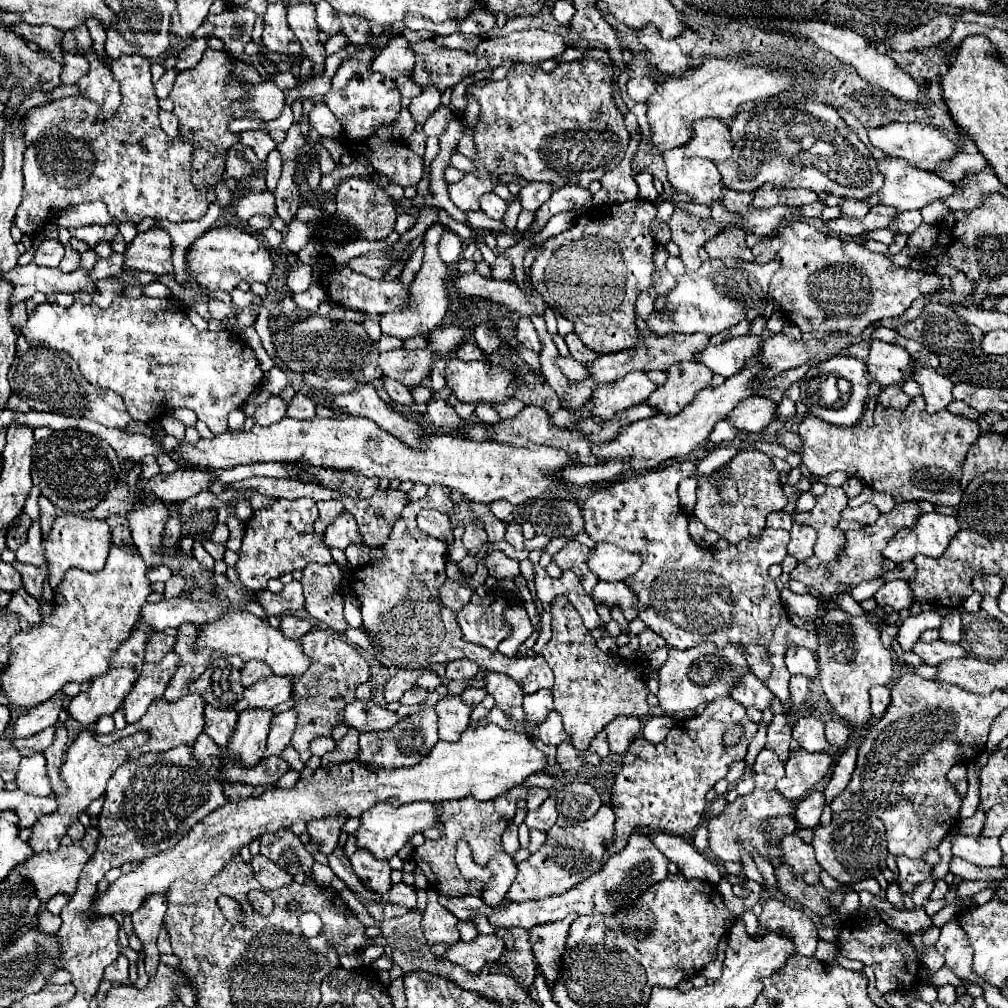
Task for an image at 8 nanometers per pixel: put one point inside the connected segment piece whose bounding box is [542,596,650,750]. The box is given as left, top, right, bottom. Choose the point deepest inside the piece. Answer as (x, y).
(592, 688)

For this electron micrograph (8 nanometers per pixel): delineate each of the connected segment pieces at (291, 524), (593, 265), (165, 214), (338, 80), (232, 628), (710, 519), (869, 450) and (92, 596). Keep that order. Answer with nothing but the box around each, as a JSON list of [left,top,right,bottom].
[[236,498,332,590],[534,200,656,354],[16,54,208,234],[324,12,424,186],[196,612,310,676],[694,448,788,542],[798,396,980,506],[2,544,152,708]]

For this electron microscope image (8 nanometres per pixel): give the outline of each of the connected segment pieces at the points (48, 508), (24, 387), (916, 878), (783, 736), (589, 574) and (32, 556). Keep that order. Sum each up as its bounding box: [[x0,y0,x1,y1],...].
[[40,496,57,538],[10,334,132,428],[896,858,932,896],[766,716,792,762],[554,540,600,594],[16,528,46,566]]

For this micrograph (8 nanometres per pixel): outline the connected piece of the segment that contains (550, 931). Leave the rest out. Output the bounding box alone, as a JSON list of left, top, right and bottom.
[530,914,578,986]

